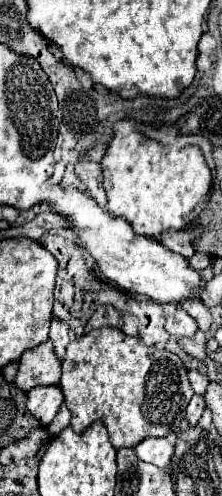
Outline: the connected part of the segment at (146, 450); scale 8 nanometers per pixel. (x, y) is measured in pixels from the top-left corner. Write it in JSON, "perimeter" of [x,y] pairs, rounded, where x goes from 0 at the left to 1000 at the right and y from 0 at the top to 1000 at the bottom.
{"perimeter":[[[662,881],[608,901],[626,925],[689,933],[707,942],[761,942],[770,921],[779,921],[779,905],[788,901],[752,881]]]}

